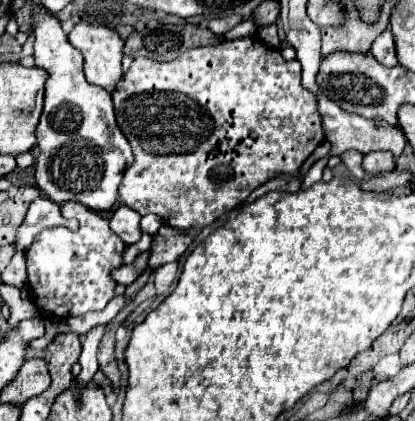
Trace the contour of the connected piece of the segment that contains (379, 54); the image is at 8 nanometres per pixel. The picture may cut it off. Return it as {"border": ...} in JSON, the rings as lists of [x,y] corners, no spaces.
{"border":[[[386,29],[386,31],[374,41],[374,47],[370,48],[369,53],[384,66],[394,67],[398,65],[394,37],[392,37],[392,31],[390,31],[390,29]]]}

